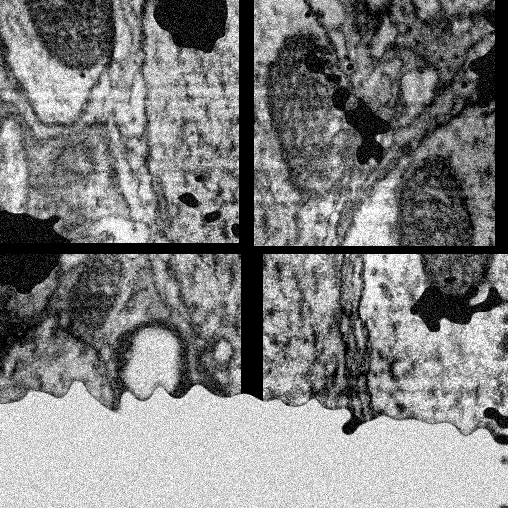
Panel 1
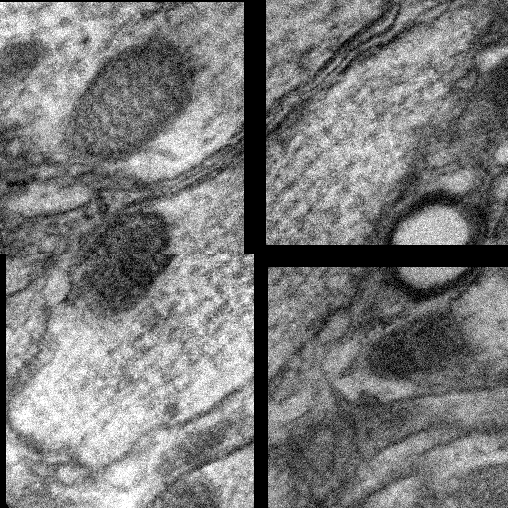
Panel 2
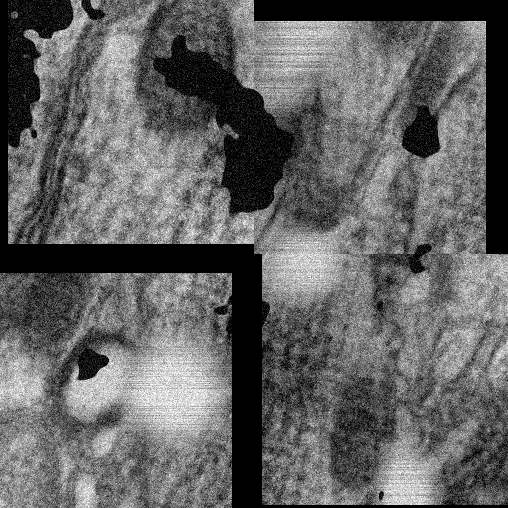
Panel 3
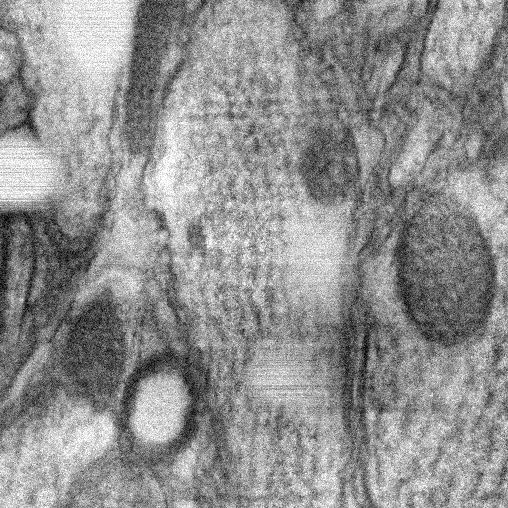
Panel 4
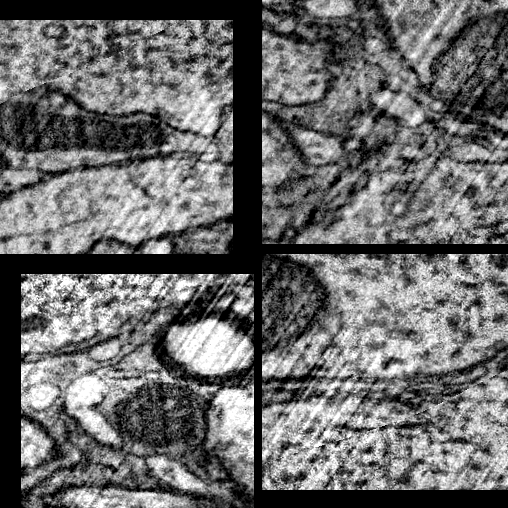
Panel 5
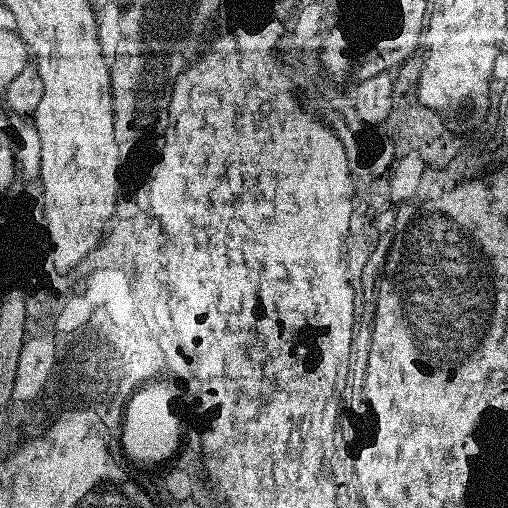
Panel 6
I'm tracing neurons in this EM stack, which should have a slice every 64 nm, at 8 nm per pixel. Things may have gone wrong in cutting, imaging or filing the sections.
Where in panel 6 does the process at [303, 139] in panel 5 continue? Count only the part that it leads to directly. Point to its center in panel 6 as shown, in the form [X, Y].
[374, 96]

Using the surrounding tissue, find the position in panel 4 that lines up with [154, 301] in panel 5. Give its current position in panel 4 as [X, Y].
[207, 365]

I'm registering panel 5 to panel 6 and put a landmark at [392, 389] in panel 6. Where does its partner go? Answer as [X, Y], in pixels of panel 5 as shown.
[366, 349]

